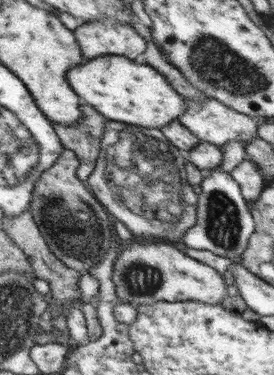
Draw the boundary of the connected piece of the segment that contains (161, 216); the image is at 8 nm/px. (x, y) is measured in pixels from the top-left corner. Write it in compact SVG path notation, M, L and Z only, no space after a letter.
M106 120L101 151L95 169L87 179L94 196L106 207L114 220L121 221L136 240L169 242L183 247L181 237L196 223L198 195L187 181L185 152L165 138L160 129L139 127Z

